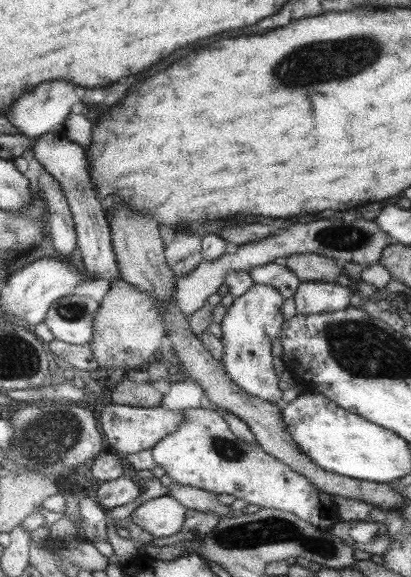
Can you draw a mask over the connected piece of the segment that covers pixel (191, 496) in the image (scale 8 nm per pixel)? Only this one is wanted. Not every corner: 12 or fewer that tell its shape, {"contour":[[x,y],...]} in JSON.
{"contour":[[165,473],[159,476],[166,495],[186,509],[231,512],[213,493],[177,485]]}

